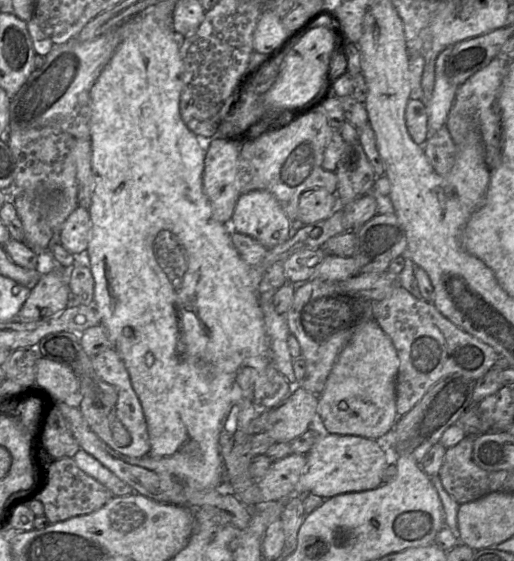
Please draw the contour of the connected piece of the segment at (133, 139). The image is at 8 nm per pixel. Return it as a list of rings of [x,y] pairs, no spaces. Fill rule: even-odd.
[[[134,19],[135,24],[131,25],[129,34],[116,48],[111,59],[107,65],[101,71],[99,77],[95,81],[94,85],[90,90],[90,145],[91,145],[91,170],[93,173],[95,188],[93,191],[91,204],[88,208],[91,229],[90,229],[90,240],[87,247],[88,259],[89,259],[89,269],[94,279],[94,308],[100,316],[100,325],[102,325],[109,335],[109,340],[111,341],[112,348],[117,351],[121,360],[123,361],[132,383],[132,387],[140,401],[142,410],[145,416],[145,421],[147,424],[147,430],[149,435],[150,450],[148,456],[153,458],[155,461],[159,462],[162,466],[166,468],[173,476],[179,479],[183,484],[188,487],[198,490],[206,491],[213,490],[216,488],[227,488],[226,483],[226,473],[224,467],[224,461],[221,454],[220,448],[220,435],[224,428],[224,417],[230,411],[233,405],[237,404],[240,397],[241,391],[239,386],[236,383],[236,377],[238,371],[243,366],[250,366],[256,368],[257,370],[264,369],[270,362],[270,352],[269,352],[269,341],[265,330],[263,312],[259,303],[259,284],[261,281],[261,275],[259,271],[255,268],[248,265],[239,255],[236,248],[234,247],[231,239],[232,230],[229,225],[218,222],[213,217],[212,208],[209,203],[209,200],[203,189],[203,171],[204,171],[204,160],[205,160],[205,150],[203,142],[199,142],[196,135],[188,129],[188,127],[183,122],[180,115],[180,95],[183,87],[183,62],[180,55],[180,39],[179,35],[175,33],[174,29],[170,28],[160,28],[156,21],[152,19]]]

